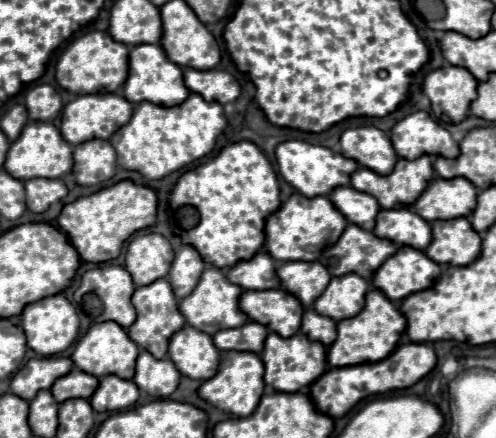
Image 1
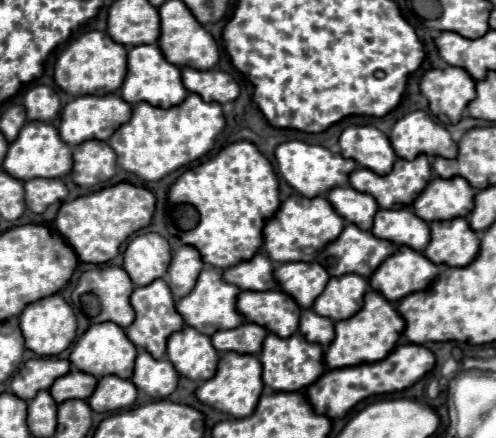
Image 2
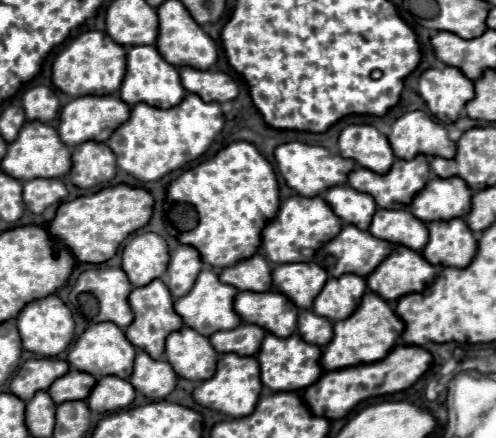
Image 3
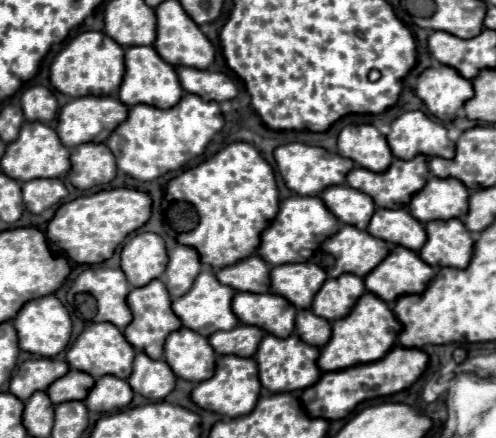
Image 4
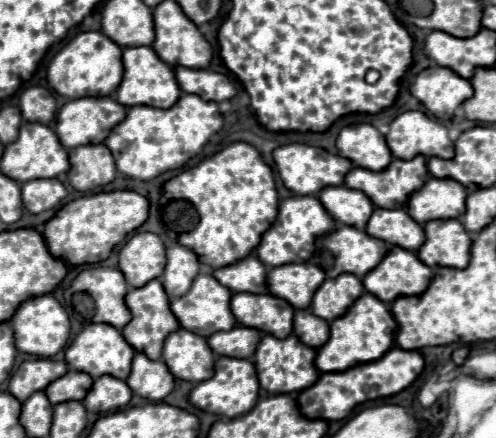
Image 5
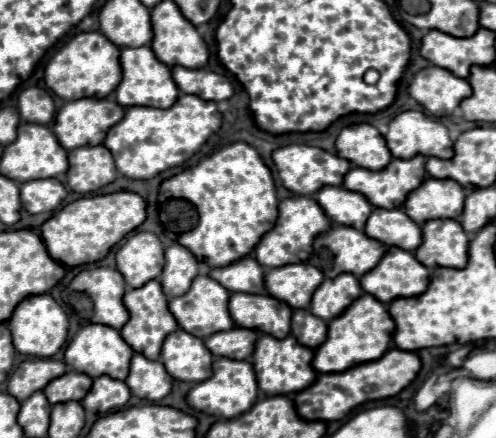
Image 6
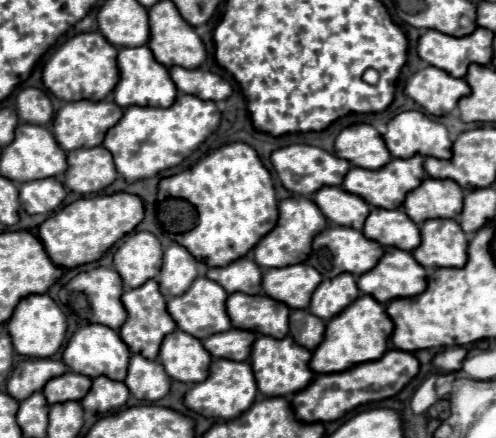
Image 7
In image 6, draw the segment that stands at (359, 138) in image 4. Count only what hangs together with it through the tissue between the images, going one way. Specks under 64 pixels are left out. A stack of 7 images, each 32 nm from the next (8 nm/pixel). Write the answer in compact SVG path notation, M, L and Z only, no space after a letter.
M372 124L344 128L338 134L336 150L338 156L344 156L354 166L366 170L382 170L392 160L392 154L384 144L384 136Z

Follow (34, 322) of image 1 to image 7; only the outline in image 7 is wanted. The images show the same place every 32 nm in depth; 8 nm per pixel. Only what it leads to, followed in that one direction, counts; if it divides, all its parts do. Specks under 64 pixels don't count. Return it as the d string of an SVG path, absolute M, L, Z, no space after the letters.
M32 294L20 300L12 318L8 320L8 332L18 354L34 358L50 358L60 350L66 338L66 316L60 306L48 294Z

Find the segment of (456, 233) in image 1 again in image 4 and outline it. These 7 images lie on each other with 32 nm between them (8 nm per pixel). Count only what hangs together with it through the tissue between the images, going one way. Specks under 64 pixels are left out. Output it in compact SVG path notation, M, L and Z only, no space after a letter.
M434 220L426 224L428 242L420 250L420 258L432 266L452 266L466 268L472 252L474 240L462 220Z

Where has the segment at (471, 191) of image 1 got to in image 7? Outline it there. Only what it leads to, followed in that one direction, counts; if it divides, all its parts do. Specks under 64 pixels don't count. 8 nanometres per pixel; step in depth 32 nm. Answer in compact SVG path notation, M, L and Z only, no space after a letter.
M426 178L420 188L408 192L402 210L418 226L430 218L454 218L462 212L464 192L454 180Z

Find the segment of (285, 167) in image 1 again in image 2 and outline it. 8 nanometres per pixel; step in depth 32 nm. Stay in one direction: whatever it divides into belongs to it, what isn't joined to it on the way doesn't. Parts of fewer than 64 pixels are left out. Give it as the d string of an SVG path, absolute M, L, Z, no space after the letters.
M290 140L290 142L280 144L276 148L276 160L278 160L278 170L284 176L284 180L306 198L322 196L336 186L348 186L348 176L352 170L356 170L354 160L342 158L340 154L334 154L324 146L312 146L300 140Z

